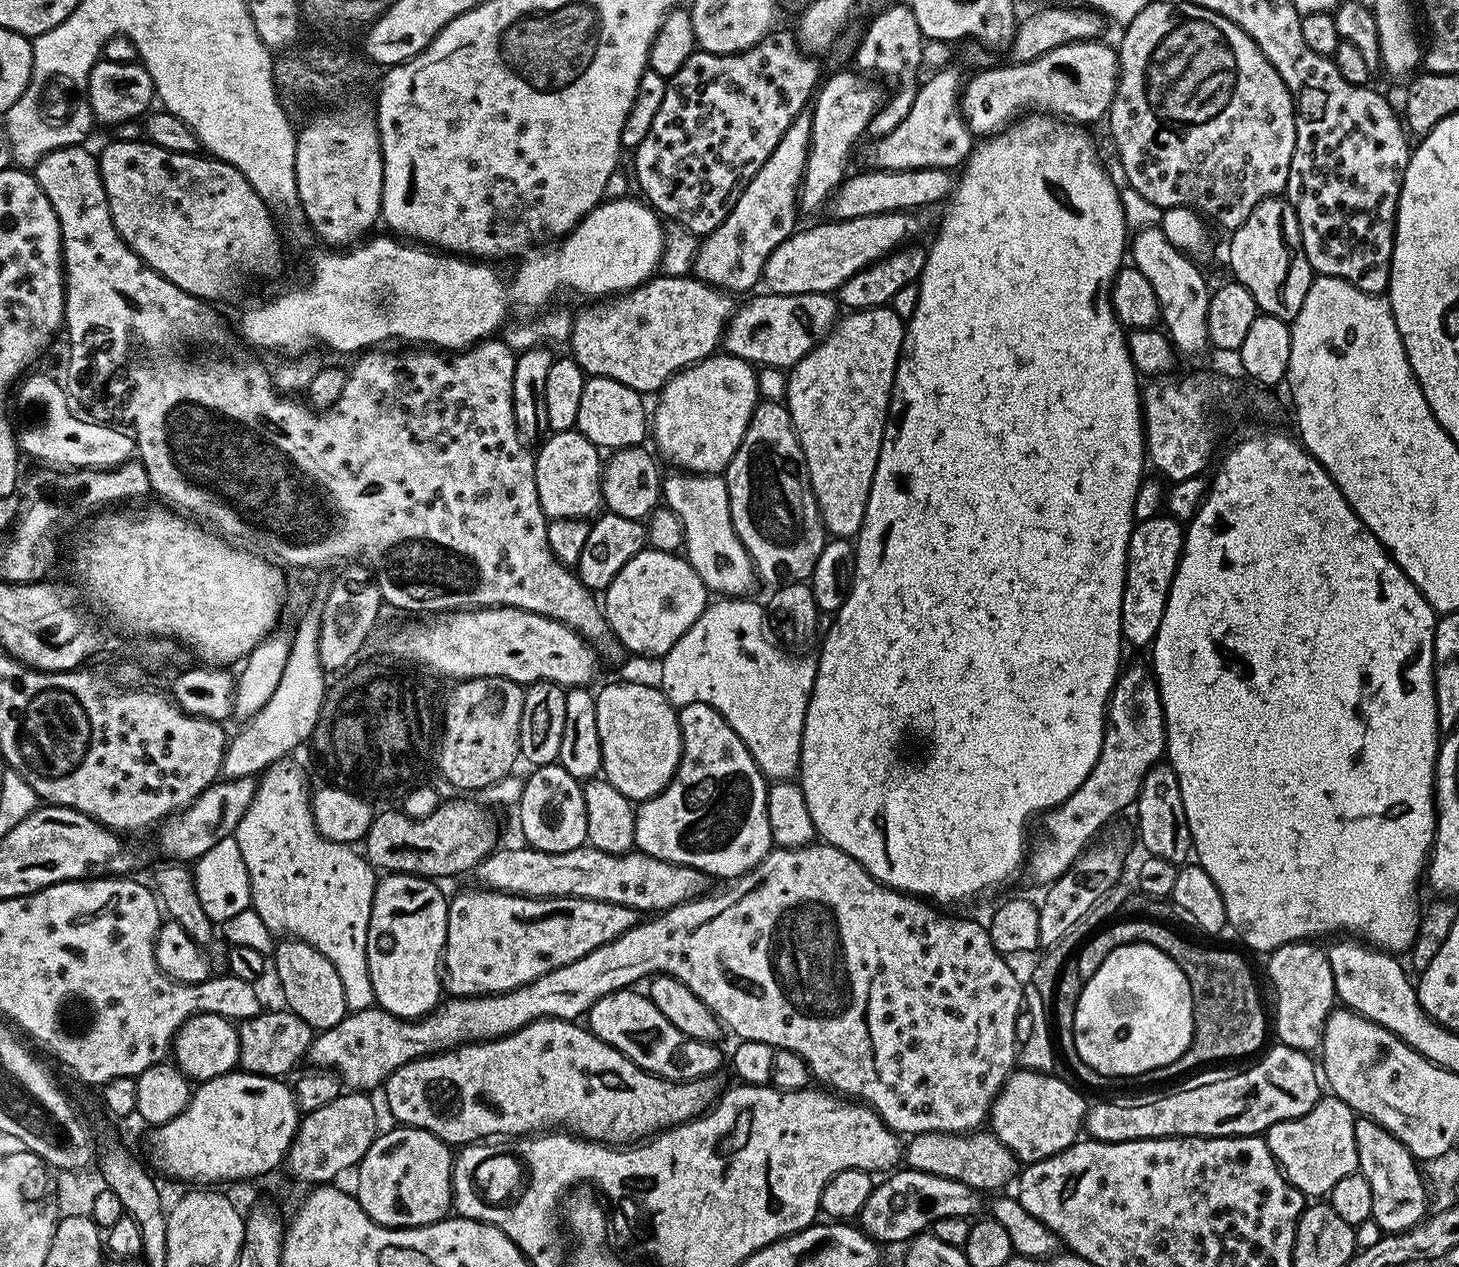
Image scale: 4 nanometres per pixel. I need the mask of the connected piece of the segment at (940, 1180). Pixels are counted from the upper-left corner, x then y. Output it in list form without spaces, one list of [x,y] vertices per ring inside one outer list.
[[[896,1170],[889,1180],[875,1185],[858,1217],[859,1227],[865,1236],[873,1241],[885,1240],[888,1244],[907,1242],[919,1232],[925,1231],[933,1221],[947,1216],[971,1217],[976,1208],[977,1193],[962,1182],[951,1180],[945,1176],[935,1176],[929,1172],[913,1172]]]

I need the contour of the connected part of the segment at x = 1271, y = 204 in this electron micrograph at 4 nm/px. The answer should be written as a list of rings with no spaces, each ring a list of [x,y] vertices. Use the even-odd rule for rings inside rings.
[[[1273,198],[1258,202],[1246,218],[1241,228],[1231,233],[1232,241],[1228,244],[1228,264],[1232,267],[1235,283],[1246,286],[1254,298],[1257,309],[1265,316],[1273,316],[1289,322],[1296,319],[1298,310],[1302,310],[1302,302],[1306,302],[1306,290],[1310,290],[1314,273],[1302,246],[1302,234],[1296,217],[1296,206],[1287,199]]]

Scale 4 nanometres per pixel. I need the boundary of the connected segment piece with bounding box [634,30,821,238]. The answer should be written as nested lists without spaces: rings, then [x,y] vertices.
[[[773,31],[763,40],[758,41],[754,47],[748,48],[744,52],[735,52],[732,56],[719,56],[703,50],[693,52],[690,58],[686,58],[686,62],[682,66],[682,70],[678,70],[678,74],[667,77],[666,98],[662,98],[662,107],[658,109],[658,114],[654,117],[654,122],[650,125],[646,138],[642,138],[640,145],[634,149],[634,156],[636,156],[636,180],[634,176],[634,184],[635,187],[636,184],[640,187],[641,194],[639,193],[639,195],[661,217],[667,218],[669,216],[667,219],[671,223],[680,224],[697,238],[709,236],[711,232],[718,230],[718,226],[722,226],[722,222],[728,217],[730,210],[734,210],[742,190],[746,190],[746,186],[754,178],[754,174],[758,174],[758,170],[762,170],[762,166],[768,161],[770,154],[774,154],[778,142],[782,142],[782,138],[788,127],[794,122],[794,118],[798,118],[798,114],[809,107],[810,101],[817,91],[818,81],[821,79],[820,64],[816,60],[819,59],[802,47],[795,31]]]

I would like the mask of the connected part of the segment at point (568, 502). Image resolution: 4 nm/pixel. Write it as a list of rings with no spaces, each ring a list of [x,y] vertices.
[[[575,430],[554,432],[547,438],[548,441],[545,439],[539,445],[540,452],[535,453],[536,489],[538,502],[542,506],[544,515],[554,520],[591,517],[597,511],[595,508],[599,509],[602,504],[600,499],[601,449],[595,448],[581,432]]]

